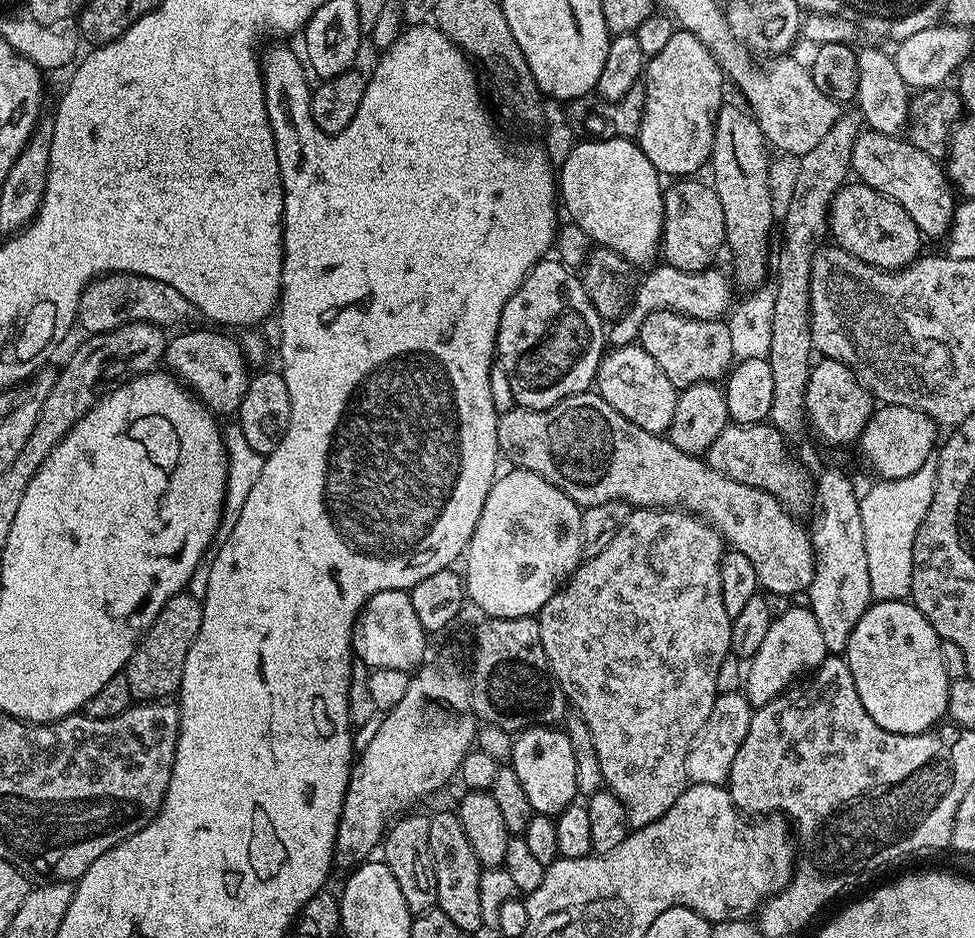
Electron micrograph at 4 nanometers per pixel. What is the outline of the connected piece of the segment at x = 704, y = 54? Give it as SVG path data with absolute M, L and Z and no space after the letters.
M678 30L670 38L670 43L654 54L647 61L642 73L642 83L646 90L646 110L642 118L642 126L638 143L640 149L650 158L656 171L668 178L688 178L700 167L707 165L712 158L712 143L716 119L720 113L724 100L724 84L726 77L720 71L720 63L702 46L702 42L694 34Z

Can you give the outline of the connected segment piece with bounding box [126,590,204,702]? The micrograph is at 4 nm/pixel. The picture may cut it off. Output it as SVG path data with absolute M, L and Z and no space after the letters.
M186 590L166 602L166 606L148 627L148 633L142 637L134 654L128 659L126 675L133 701L160 702L179 693L182 670L186 666L186 654L190 654L190 646L194 638L198 638L198 630L202 630L203 613L202 601Z

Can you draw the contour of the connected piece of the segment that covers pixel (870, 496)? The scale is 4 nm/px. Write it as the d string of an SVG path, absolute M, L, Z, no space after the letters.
M928 459L906 478L883 480L868 493L861 495L862 534L866 538L866 562L870 566L870 590L873 601L908 600L912 595L912 567L914 566L914 538L918 526L930 510L936 489L935 459Z

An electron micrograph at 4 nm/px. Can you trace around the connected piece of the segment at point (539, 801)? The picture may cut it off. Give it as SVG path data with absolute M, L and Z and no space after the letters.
M559 727L524 729L513 739L510 766L514 774L518 774L518 782L522 782L526 798L530 798L533 813L555 818L577 799L578 774L574 774L574 746L570 746L567 731Z

